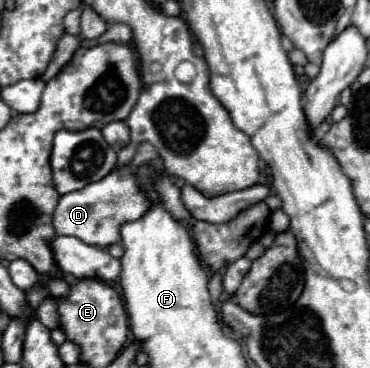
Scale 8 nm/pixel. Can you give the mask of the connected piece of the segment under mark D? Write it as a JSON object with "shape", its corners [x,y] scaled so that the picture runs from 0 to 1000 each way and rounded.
{"shape":[[[349,457],[305,462],[268,495],[246,495],[219,516],[170,527],[143,582],[143,620],[165,641],[203,641],[230,663],[289,674],[327,652],[327,636],[322,636],[327,609],[381,592],[397,565],[403,565],[403,543],[370,511],[359,462]]]}

